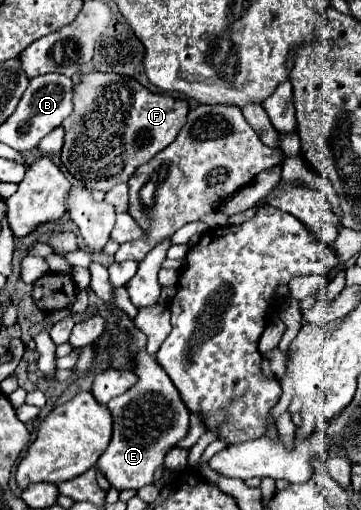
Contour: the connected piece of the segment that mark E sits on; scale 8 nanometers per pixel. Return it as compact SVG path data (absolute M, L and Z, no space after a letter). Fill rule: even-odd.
M136 329L132 337L132 357L136 361L138 383L130 389L130 399L112 399L108 409L114 417L112 441L108 449L100 455L96 469L104 473L108 483L118 489L140 489L154 481L154 473L164 465L166 453L178 445L188 435L190 427L190 411L182 403L178 389L170 383L170 377L162 367L144 351L146 335Z

